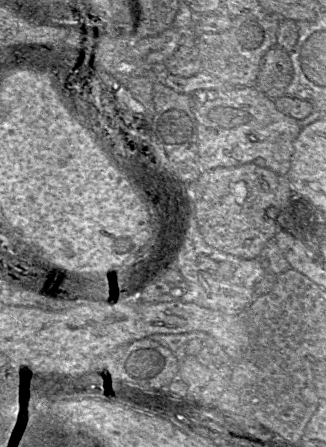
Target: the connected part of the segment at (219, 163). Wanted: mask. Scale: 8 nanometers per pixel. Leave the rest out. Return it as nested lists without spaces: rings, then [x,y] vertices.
[[[248,86],[198,90],[191,96],[192,111],[197,121],[198,157],[202,171],[236,167],[262,158],[269,170],[287,176],[294,141],[302,128],[297,120],[276,108],[275,100],[256,87]]]

